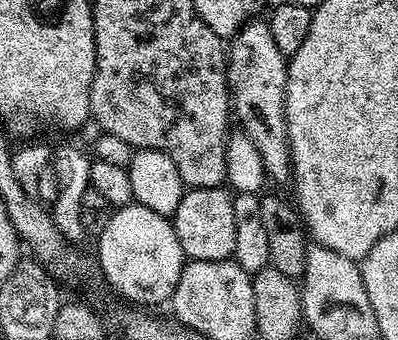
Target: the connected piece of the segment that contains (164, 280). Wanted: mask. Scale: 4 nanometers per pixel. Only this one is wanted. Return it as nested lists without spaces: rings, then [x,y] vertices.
[[[134,202],[128,207],[116,208],[107,229],[96,236],[95,243],[99,271],[105,274],[106,281],[123,298],[133,302],[130,304],[168,304],[172,300],[173,290],[175,285],[179,285],[179,277],[187,260],[172,222],[166,216],[151,213],[151,209]]]

